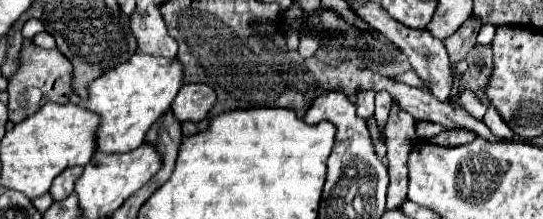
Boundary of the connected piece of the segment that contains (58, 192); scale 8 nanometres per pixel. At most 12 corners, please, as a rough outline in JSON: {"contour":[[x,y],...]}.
{"contour":[[68,168],[50,188],[54,200],[64,200],[74,192],[82,168]]}

